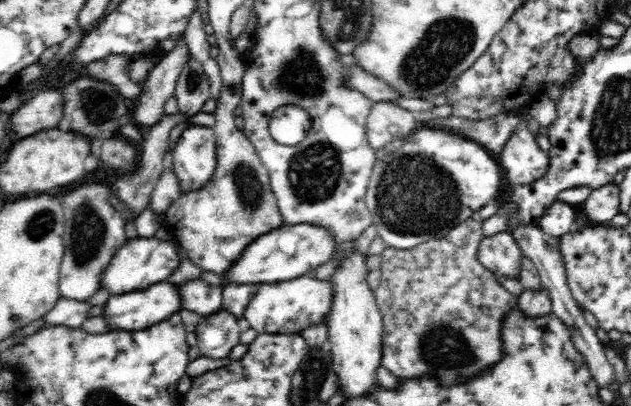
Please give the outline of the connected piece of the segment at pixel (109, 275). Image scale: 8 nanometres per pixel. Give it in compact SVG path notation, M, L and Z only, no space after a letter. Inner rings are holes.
M138 236L129 239L124 246L118 248L116 254L113 254L112 260L108 262L108 266L102 272L100 289L110 292L110 295L121 295L136 289L145 289L170 276L176 266L178 266L178 254L172 241Z

